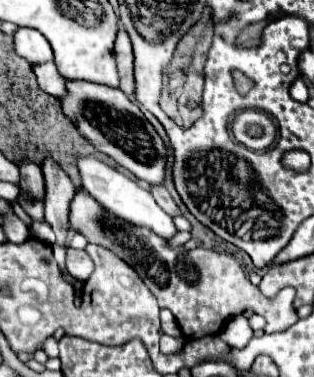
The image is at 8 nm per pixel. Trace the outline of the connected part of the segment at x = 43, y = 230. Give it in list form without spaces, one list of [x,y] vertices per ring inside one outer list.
[[[32,220],[32,224],[30,224],[30,230],[32,230],[32,234],[36,234],[36,238],[40,238],[40,240],[46,240],[46,242],[48,242],[50,245],[55,243],[55,234],[52,232],[52,228],[48,226],[48,222],[46,222],[46,220],[42,220],[42,222],[38,222],[38,220]]]

